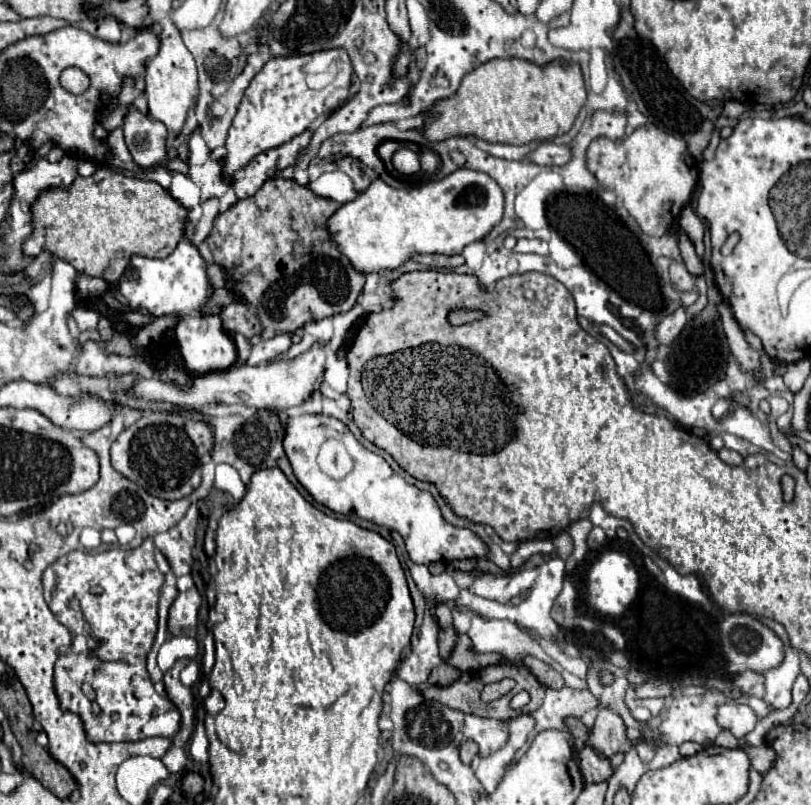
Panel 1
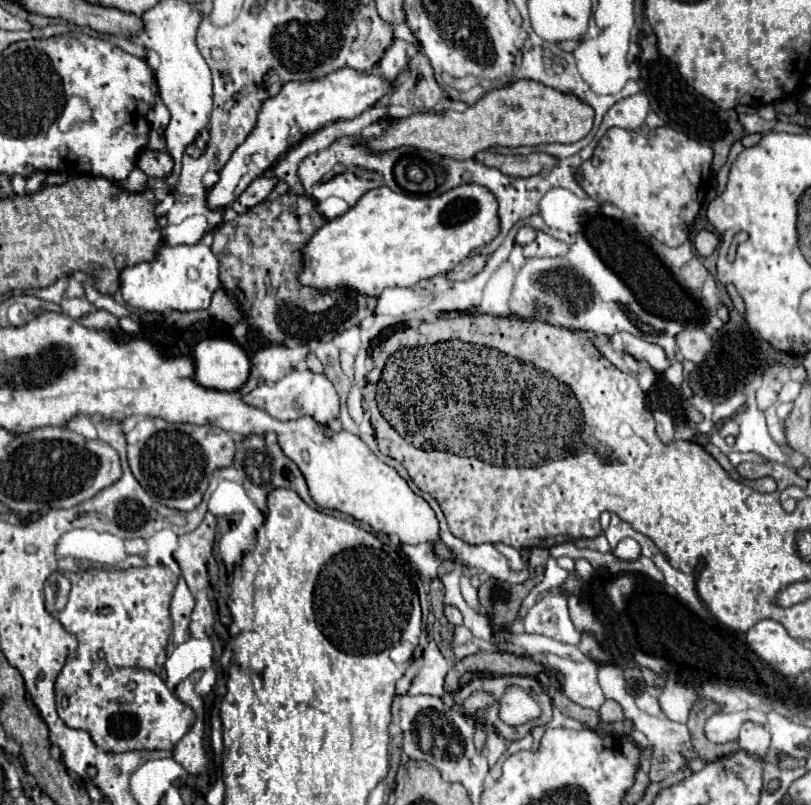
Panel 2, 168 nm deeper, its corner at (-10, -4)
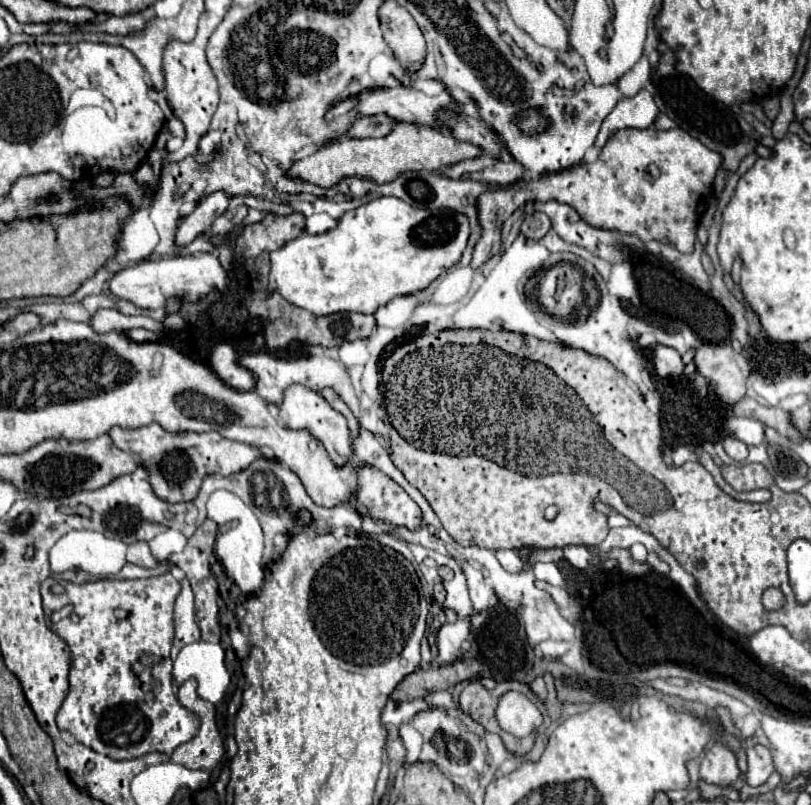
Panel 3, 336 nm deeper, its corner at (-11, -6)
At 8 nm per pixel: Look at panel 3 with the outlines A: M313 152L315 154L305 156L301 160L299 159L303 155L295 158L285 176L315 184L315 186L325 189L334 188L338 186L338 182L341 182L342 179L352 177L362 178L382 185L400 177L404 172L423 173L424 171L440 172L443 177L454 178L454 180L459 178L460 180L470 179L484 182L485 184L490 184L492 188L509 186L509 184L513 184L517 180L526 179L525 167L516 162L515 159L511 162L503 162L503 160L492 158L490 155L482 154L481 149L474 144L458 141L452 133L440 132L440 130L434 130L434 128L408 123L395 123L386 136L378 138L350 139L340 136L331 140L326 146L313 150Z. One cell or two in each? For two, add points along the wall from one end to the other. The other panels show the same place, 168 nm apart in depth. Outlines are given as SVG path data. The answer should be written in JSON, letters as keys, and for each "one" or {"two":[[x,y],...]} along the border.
{"A":{"two":[[481,154],[461,159],[442,167],[438,171]]}}

